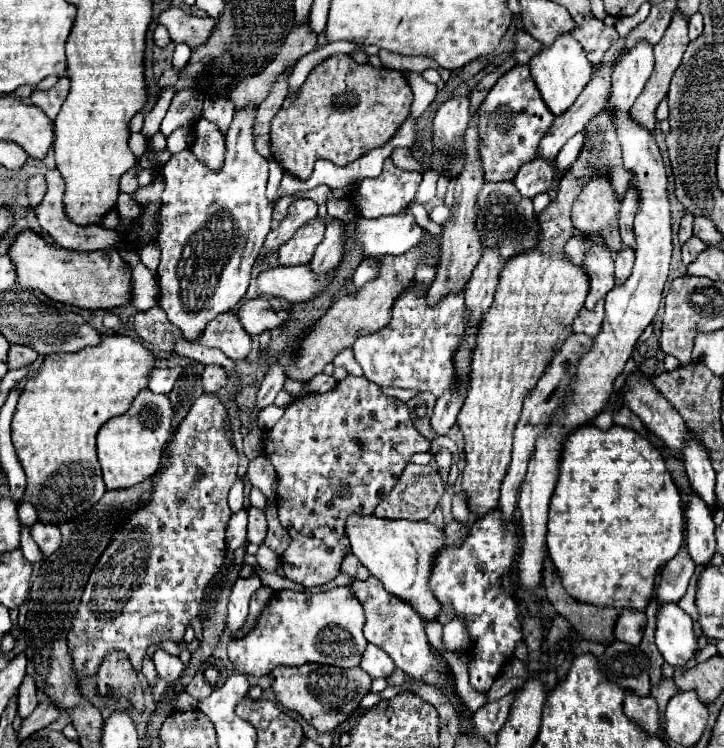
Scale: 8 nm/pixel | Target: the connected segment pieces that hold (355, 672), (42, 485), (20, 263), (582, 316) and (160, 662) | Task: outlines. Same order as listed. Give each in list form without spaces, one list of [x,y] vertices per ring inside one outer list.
[[[309,662],[303,666],[277,666],[269,678],[277,700],[285,708],[299,712],[319,732],[333,732],[333,728],[339,728],[339,724],[353,714],[359,700],[369,692],[371,686],[369,674],[361,672],[361,668],[341,670]]]
[[[111,334],[105,336],[101,346],[85,348],[75,354],[45,356],[39,370],[25,382],[13,414],[11,436],[17,458],[27,476],[23,500],[31,500],[39,522],[61,526],[75,516],[85,514],[107,492],[95,454],[95,436],[109,418],[125,414],[133,396],[137,396],[141,388],[147,388],[147,374],[151,372],[153,362],[155,356],[141,342],[129,336]]]
[[[21,230],[9,246],[7,256],[15,268],[17,284],[21,288],[39,290],[55,302],[87,310],[109,310],[125,306],[131,300],[131,274],[125,268],[125,260],[119,260],[119,252],[113,248],[79,252],[51,244],[35,230]]]
[[[601,300],[601,304],[597,304],[597,308],[591,312],[587,308],[581,308],[581,312],[577,314],[577,318],[573,322],[573,332],[585,332],[585,334],[597,336],[603,320],[605,320],[605,306]]]
[[[159,648],[153,656],[153,662],[155,662],[155,668],[157,668],[157,676],[161,680],[177,680],[179,674],[183,672],[183,662],[179,660],[179,656],[173,656],[169,652],[165,652],[163,648]]]

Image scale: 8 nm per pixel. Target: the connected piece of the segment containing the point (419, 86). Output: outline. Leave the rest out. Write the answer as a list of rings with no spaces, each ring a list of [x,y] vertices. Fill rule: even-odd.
[[[417,72],[411,74],[409,86],[415,94],[415,100],[413,100],[413,106],[411,106],[411,116],[421,116],[421,112],[433,102],[433,98],[437,94],[437,86],[425,82]]]

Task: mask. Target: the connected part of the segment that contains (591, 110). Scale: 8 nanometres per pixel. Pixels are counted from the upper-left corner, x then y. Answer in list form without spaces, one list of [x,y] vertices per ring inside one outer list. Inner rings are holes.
[[[613,64],[605,66],[597,72],[597,76],[587,84],[587,88],[581,92],[581,96],[575,100],[575,104],[565,110],[561,116],[555,116],[549,132],[543,136],[537,158],[543,160],[555,160],[563,144],[577,132],[585,128],[585,124],[603,108],[605,98],[611,90],[611,72]]]

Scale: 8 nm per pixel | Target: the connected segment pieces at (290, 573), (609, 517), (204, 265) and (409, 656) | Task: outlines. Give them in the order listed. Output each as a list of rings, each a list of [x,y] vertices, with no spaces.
[[[347,376],[345,380],[337,382],[337,386],[325,394],[305,394],[305,396],[299,396],[295,402],[291,402],[287,408],[285,408],[285,414],[283,418],[271,428],[267,430],[265,434],[265,450],[263,454],[273,462],[275,466],[275,472],[279,474],[279,480],[277,480],[277,508],[279,508],[279,520],[283,524],[283,528],[287,528],[287,532],[291,534],[293,542],[291,546],[285,550],[283,554],[283,570],[285,570],[285,578],[301,584],[301,586],[323,586],[327,584],[329,580],[333,580],[339,572],[339,566],[341,566],[341,560],[347,552],[351,552],[349,548],[349,540],[345,536],[345,516],[349,516],[349,512],[365,512],[365,514],[373,514],[373,508],[391,492],[393,484],[397,482],[397,476],[401,476],[405,464],[409,464],[411,460],[411,454],[415,452],[429,452],[431,450],[431,442],[425,440],[413,426],[411,418],[409,418],[409,412],[407,412],[407,406],[405,402],[393,402],[391,398],[383,396],[379,386],[373,384],[371,380],[367,380],[365,376]]]
[[[615,424],[609,430],[583,426],[567,438],[549,506],[547,548],[569,596],[599,606],[645,610],[657,568],[677,554],[683,538],[681,494],[665,468],[663,456],[645,436]]]
[[[249,104],[245,112],[235,112],[225,138],[227,152],[221,172],[211,172],[209,168],[205,168],[205,164],[199,164],[189,148],[173,154],[163,166],[165,190],[161,202],[161,236],[157,238],[157,244],[161,248],[161,262],[157,268],[161,290],[159,306],[165,310],[167,318],[183,330],[187,340],[197,338],[201,334],[201,328],[205,328],[209,320],[213,320],[221,312],[233,310],[233,306],[241,302],[251,280],[253,262],[257,260],[265,236],[271,230],[271,212],[275,202],[269,202],[265,196],[269,160],[257,154],[253,148],[253,112],[253,104]]]
[[[373,576],[369,580],[353,580],[351,590],[355,592],[355,596],[359,598],[359,602],[365,608],[367,642],[383,648],[393,658],[395,666],[401,668],[407,676],[423,678],[429,684],[437,684],[437,686],[451,686],[447,680],[449,670],[445,670],[443,664],[439,660],[435,660],[435,656],[431,652],[431,646],[429,646],[425,630],[423,630],[423,620],[417,616],[417,612],[407,602],[397,600],[397,596],[387,592],[385,586],[379,584],[379,580]]]

